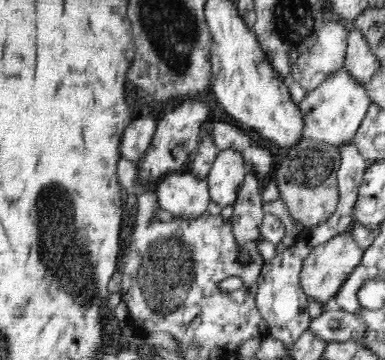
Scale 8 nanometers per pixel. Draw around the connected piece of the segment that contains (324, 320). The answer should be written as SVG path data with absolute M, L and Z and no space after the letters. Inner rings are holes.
M330 307L318 317L311 318L309 330L317 339L326 343L348 341L352 338L356 343L362 344L363 339L368 336L366 322L340 307Z

